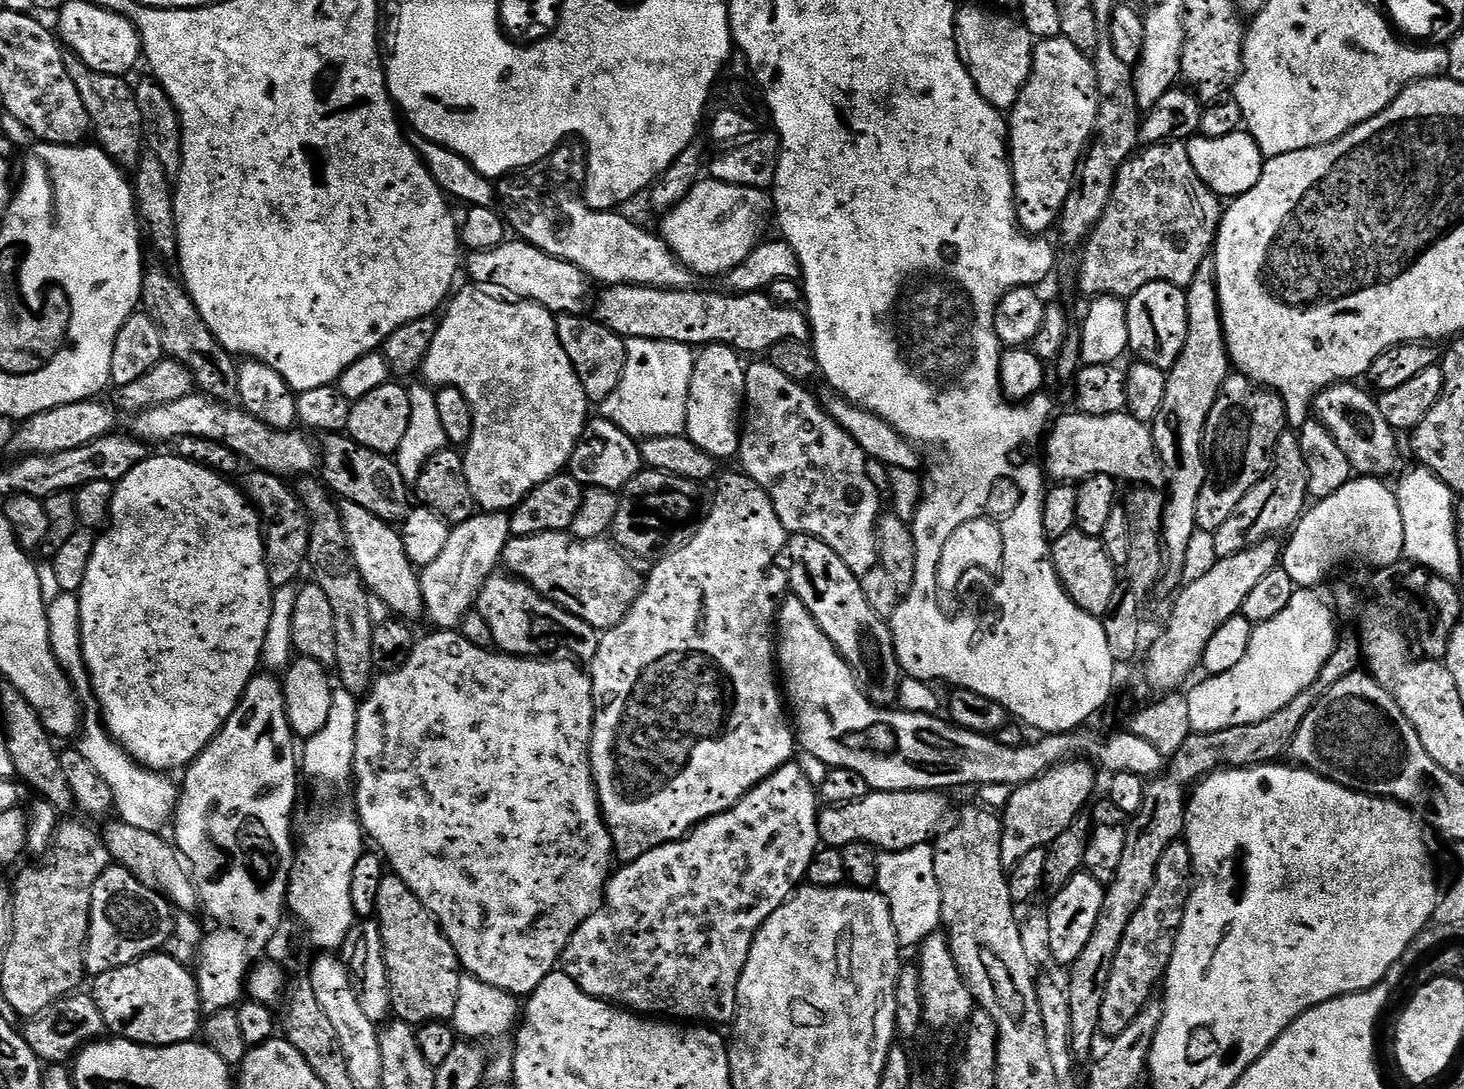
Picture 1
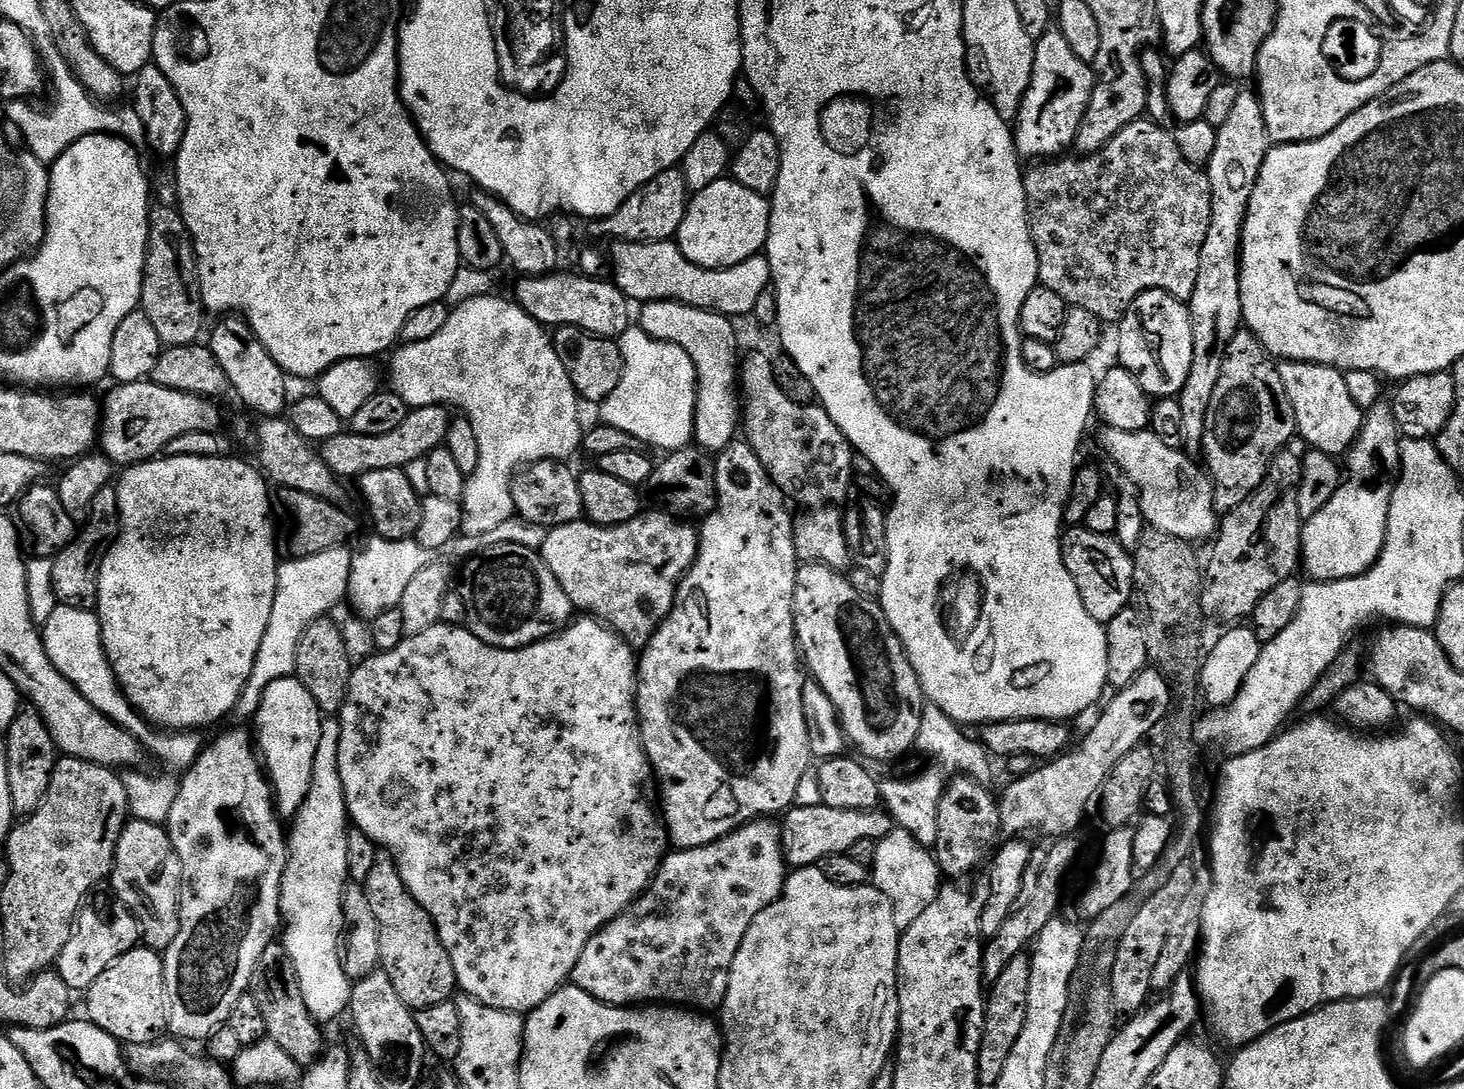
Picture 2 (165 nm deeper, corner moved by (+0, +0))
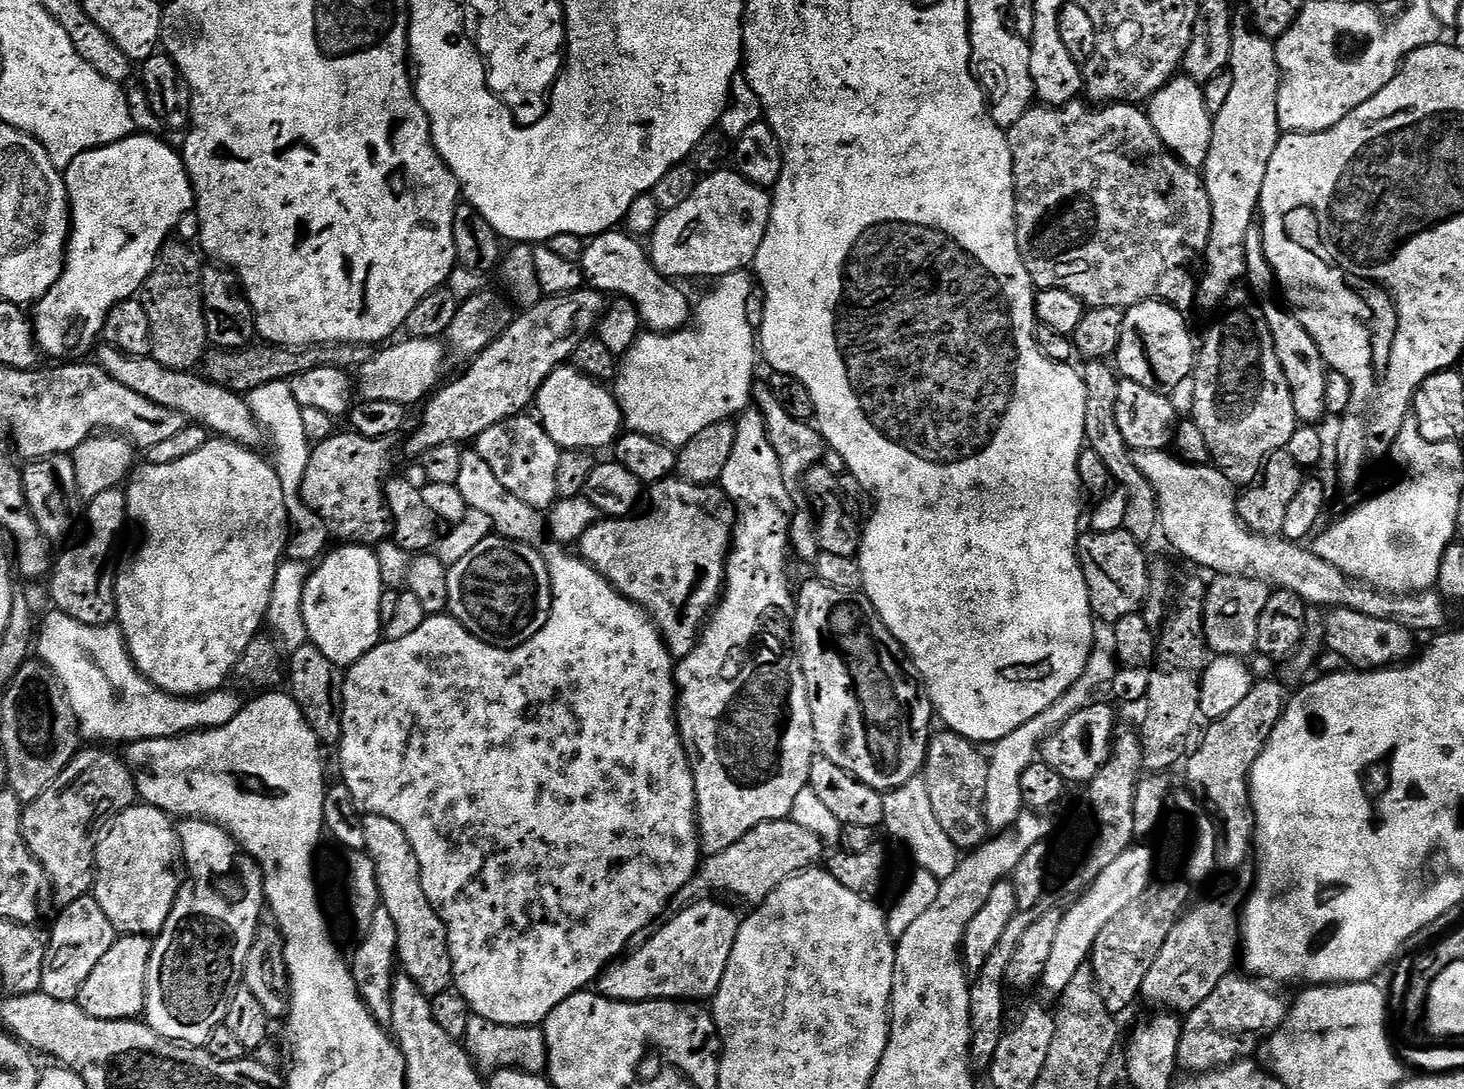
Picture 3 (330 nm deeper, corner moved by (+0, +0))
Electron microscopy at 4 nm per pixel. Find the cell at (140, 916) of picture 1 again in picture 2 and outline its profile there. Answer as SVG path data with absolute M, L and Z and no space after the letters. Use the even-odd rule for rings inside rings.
M93 895L80 909L72 926L70 942L66 942L54 965L62 982L66 982L66 986L76 994L87 990L113 962L122 958L122 954L126 954L131 948L137 947L142 940L140 923L136 921L135 914L121 902L119 895L107 895Z

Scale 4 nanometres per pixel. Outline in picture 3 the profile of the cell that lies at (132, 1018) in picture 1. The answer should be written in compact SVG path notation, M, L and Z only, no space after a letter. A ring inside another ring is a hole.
M117 935L114 946L106 950L106 954L98 966L90 973L90 978L82 982L80 993L75 1003L80 1005L90 1018L103 1020L134 1020L144 1011L146 990L148 989L148 967L153 941L147 936Z

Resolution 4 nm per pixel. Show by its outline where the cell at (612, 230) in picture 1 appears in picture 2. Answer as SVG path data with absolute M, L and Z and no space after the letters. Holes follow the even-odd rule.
M669 240L660 241L647 241L645 244L642 242L634 242L633 244L616 242L612 244L612 273L610 273L611 279L618 287L622 290L622 294L627 296L629 301L636 302L647 302L651 300L673 300L674 302L684 303L686 306L698 307L704 311L717 312L720 315L724 315L729 318L737 318L736 316L747 316L751 317L755 310L758 297L762 295L763 291L770 288L772 282L772 271L770 270L770 262L768 261L767 255L761 254L758 256L751 256L746 258L746 262L738 262L738 266L730 266L729 268L703 268L698 266L694 262L690 262L690 258L686 258L682 254L679 243Z

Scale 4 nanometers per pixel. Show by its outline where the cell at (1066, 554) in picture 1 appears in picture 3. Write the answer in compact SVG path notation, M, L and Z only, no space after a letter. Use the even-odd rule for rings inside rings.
M1121 528L1118 531L1081 533L1077 540L1077 556L1086 578L1093 615L1101 623L1114 625L1124 616L1139 613L1147 600L1150 562L1141 541Z

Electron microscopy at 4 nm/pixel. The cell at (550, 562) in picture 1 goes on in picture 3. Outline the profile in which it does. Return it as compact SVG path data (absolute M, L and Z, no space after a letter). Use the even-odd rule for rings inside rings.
M669 478L651 485L652 509L627 518L600 518L578 541L579 555L610 581L618 592L646 609L669 652L677 661L694 650L696 641L712 609L720 602L724 590L724 568L728 565L728 549L732 547L732 530L736 527L736 511L723 488L716 484L695 484L689 480Z

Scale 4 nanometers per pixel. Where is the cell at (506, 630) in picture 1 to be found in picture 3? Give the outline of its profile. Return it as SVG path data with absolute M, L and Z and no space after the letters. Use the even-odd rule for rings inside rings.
M499 534L482 538L466 558L450 565L448 570L450 598L448 612L455 623L460 624L471 636L477 636L482 642L495 648L517 648L525 644L542 626L546 626L552 609L552 587L548 564L539 547L524 544L521 540L508 540Z

